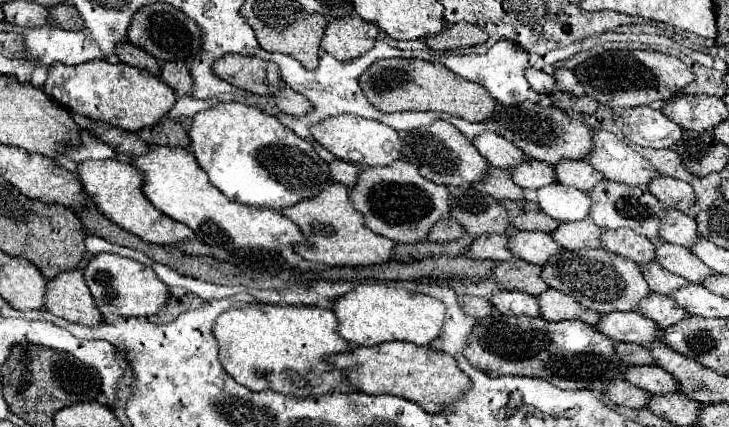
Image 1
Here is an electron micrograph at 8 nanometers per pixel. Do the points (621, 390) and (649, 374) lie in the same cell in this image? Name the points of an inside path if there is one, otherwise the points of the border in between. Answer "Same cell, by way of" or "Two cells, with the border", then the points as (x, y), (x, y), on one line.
Two cells, with the border (622, 379), (624, 381), (629, 381), (632, 385), (638, 386), (640, 389), (644, 389), (644, 391), (648, 391), (648, 393), (651, 393), (651, 395)

